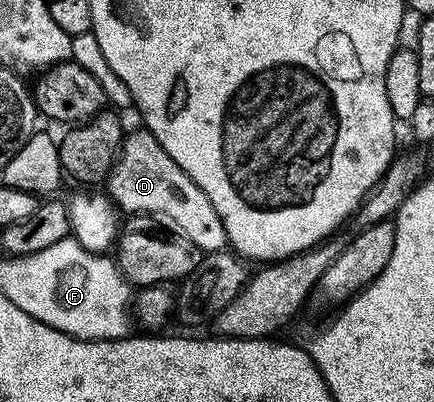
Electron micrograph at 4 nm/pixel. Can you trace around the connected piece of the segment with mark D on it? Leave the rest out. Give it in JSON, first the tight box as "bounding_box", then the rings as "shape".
{"bounding_box":[105,129,228,253],"shape":[[[140,129],[140,131],[135,131],[132,134],[130,132],[124,138],[119,160],[111,169],[105,185],[106,188],[109,187],[108,196],[122,212],[129,215],[154,215],[157,217],[163,215],[177,225],[176,230],[182,236],[193,242],[204,253],[222,252],[228,246],[223,220],[209,202],[209,197],[193,183],[193,179],[190,179],[189,175],[181,170],[181,167],[173,162],[169,153],[157,143],[155,137],[146,129]]]}

